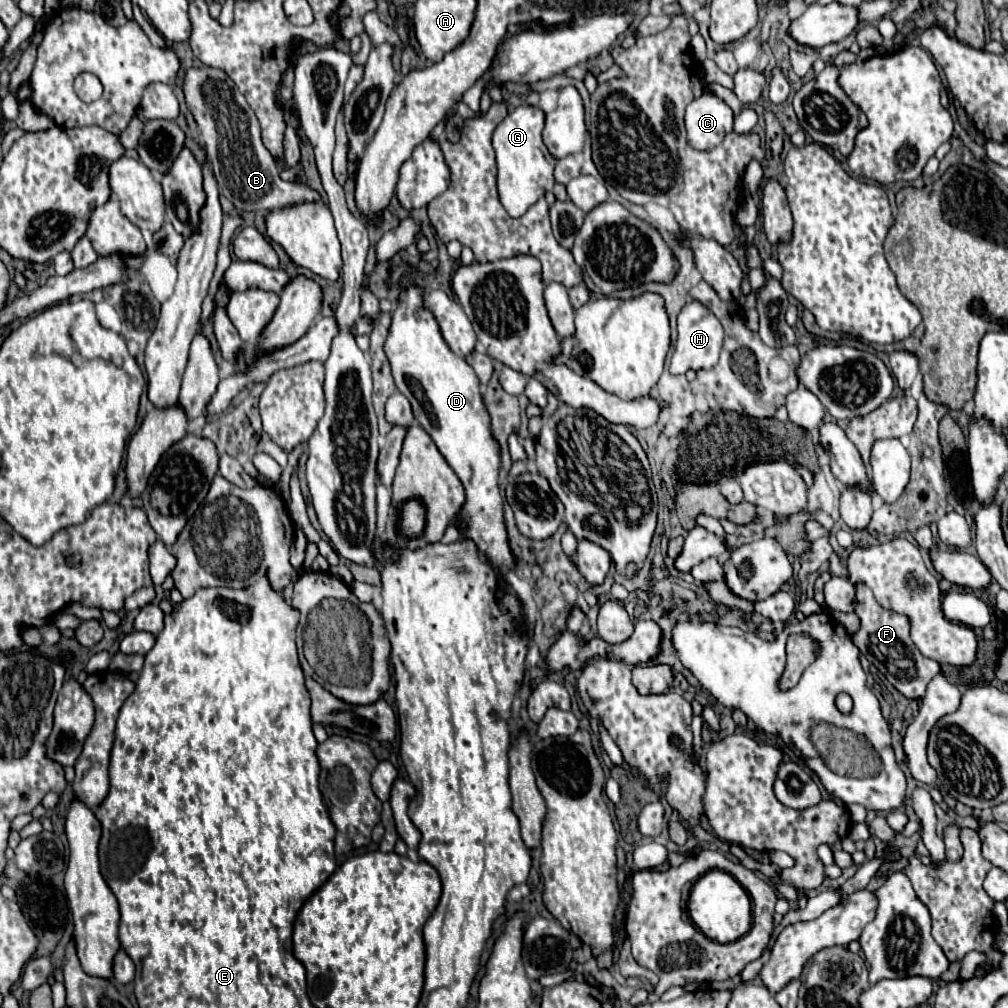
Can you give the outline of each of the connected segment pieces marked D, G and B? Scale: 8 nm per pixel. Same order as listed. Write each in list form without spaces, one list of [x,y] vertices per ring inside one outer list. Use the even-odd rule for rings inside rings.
[[[409,286],[399,296],[397,308],[393,310],[393,316],[391,316],[391,328],[389,328],[389,336],[385,342],[385,354],[391,362],[397,390],[409,398],[409,402],[413,406],[415,420],[427,430],[427,434],[433,438],[439,452],[447,460],[447,464],[455,470],[455,474],[459,476],[459,480],[465,486],[467,500],[463,504],[463,510],[461,510],[457,522],[459,520],[465,522],[467,538],[471,538],[477,544],[479,552],[485,552],[501,568],[501,572],[513,568],[515,560],[513,560],[513,552],[507,542],[507,530],[505,530],[505,522],[503,522],[503,500],[501,500],[499,486],[497,486],[499,444],[495,442],[495,438],[491,434],[489,414],[487,414],[487,408],[483,406],[483,400],[479,394],[479,380],[477,380],[473,368],[465,362],[465,358],[457,356],[443,340],[435,316],[423,304],[423,288]]]
[[[521,104],[517,106],[493,132],[493,148],[497,154],[497,188],[499,198],[509,216],[519,218],[527,212],[531,204],[535,204],[547,190],[553,188],[553,168],[555,158],[549,154],[547,146],[543,144],[541,132],[543,132],[545,114],[537,106]]]
[[[191,68],[185,74],[183,90],[187,106],[193,112],[201,130],[221,194],[229,202],[233,202],[235,208],[245,212],[257,212],[283,208],[287,204],[299,204],[303,200],[321,200],[315,190],[307,186],[297,186],[295,182],[287,182],[279,176],[277,162],[261,140],[261,128],[255,112],[251,112],[237,84],[223,70]]]

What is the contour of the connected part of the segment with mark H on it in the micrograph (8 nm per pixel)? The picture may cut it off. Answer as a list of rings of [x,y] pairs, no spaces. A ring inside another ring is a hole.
[[[697,300],[687,302],[677,318],[677,330],[679,330],[679,336],[675,342],[675,352],[673,352],[671,362],[669,362],[669,372],[673,376],[685,374],[687,370],[713,368],[717,364],[719,352],[723,346],[723,326],[715,318],[715,314],[709,312],[709,308],[705,308]]]

